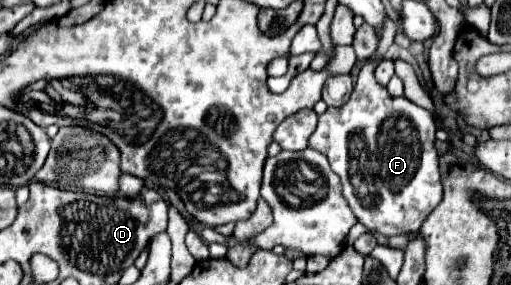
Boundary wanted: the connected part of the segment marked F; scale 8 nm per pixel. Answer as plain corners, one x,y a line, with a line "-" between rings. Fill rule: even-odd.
375,52
361,68
351,100
341,108
327,108
325,114
319,116
317,130
311,136
311,148
323,152
329,158
331,170
337,172
343,184
343,196
349,202
357,220
383,236
397,236
417,232
423,220
433,212
433,208
441,202
441,174
439,174
439,154
435,148
435,120
429,110
413,104
411,100
399,96
389,96
387,88
377,84
375,80
375,64
383,58

